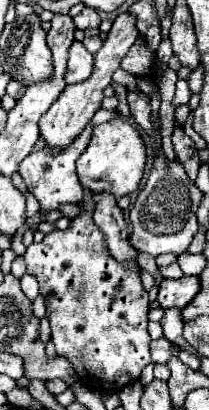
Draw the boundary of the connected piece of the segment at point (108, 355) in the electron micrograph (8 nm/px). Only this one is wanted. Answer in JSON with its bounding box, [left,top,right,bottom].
[26,193,150,391]

